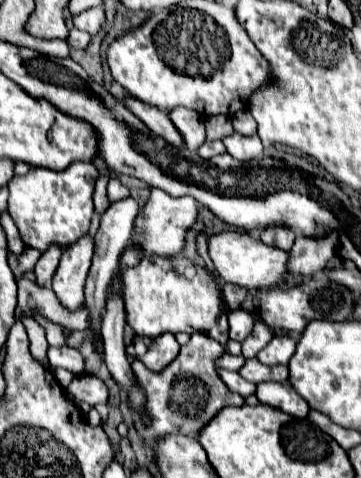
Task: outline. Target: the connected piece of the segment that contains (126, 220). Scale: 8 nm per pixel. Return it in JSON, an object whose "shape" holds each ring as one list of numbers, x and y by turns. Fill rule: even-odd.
{"shape":[[132,196,110,204,110,206,108,206,108,212,104,212,102,222,100,222,100,228,98,228,98,232,96,232,96,236,94,236,96,248,94,248,92,268,90,268,90,274,88,274,88,280,86,280,86,306,88,306,88,310,92,312,92,332,94,332,94,334,98,334,98,330,100,330,100,318,102,318,104,302,106,302,106,296,108,296,108,286,110,286,112,276,114,276,116,270,118,270,120,254,124,252,128,240,132,238,138,212,140,212,138,202,136,202]]}

